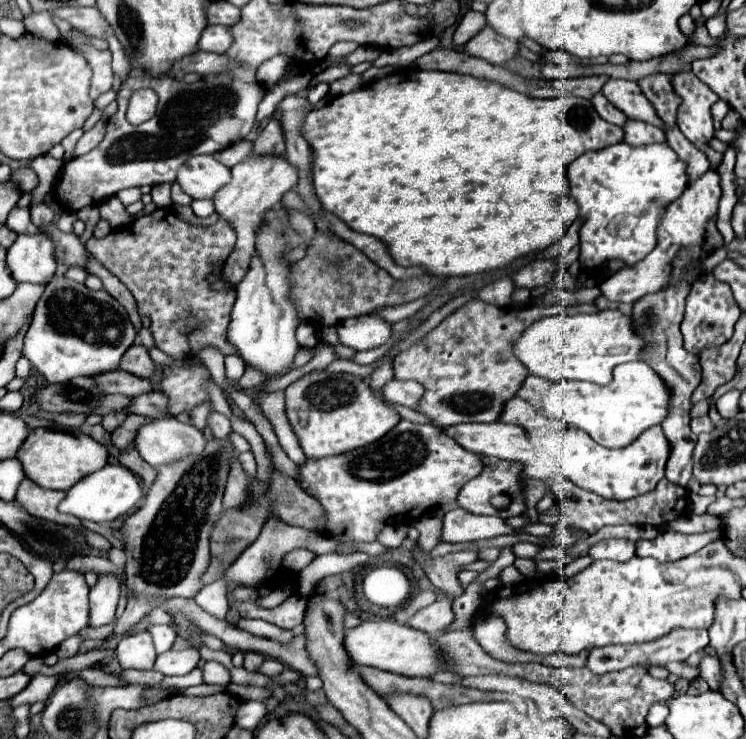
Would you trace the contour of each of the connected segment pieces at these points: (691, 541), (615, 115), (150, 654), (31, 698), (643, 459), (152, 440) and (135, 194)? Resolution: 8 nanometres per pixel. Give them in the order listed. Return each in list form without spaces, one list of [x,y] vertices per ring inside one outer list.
[[[720,530],[704,532],[704,534],[678,534],[678,532],[662,532],[652,540],[640,540],[636,546],[638,556],[650,556],[658,562],[674,562],[680,558],[686,558],[700,548],[704,548],[708,542],[720,538]]]
[[[596,94],[592,98],[592,104],[596,106],[596,112],[600,114],[600,118],[604,118],[606,122],[616,124],[616,126],[624,126],[624,122],[628,122],[628,118],[620,110],[616,110],[602,94]]]
[[[148,632],[124,638],[118,644],[116,654],[118,654],[118,662],[124,670],[128,670],[128,668],[148,670],[154,666],[157,658],[154,644],[152,644],[152,636]]]
[[[38,674],[38,676],[32,676],[30,684],[12,698],[12,706],[20,706],[24,702],[28,704],[34,704],[38,700],[46,702],[52,694],[52,690],[56,688],[56,684],[60,682],[60,674],[54,674],[54,676],[44,676],[44,674]]]
[[[568,426],[562,432],[552,432],[538,438],[534,462],[548,468],[558,468],[560,476],[570,478],[576,486],[592,490],[604,498],[634,498],[654,490],[656,484],[664,478],[668,450],[670,446],[660,426],[644,430],[644,434],[636,438],[636,442],[618,450],[604,448],[582,430]]]
[[[176,418],[154,420],[142,426],[136,436],[136,450],[154,468],[170,464],[174,460],[202,454],[206,438],[192,424],[182,424]]]
[[[128,188],[128,190],[120,190],[118,194],[116,194],[116,198],[124,204],[124,206],[130,206],[130,204],[134,204],[134,202],[138,202],[140,200],[140,188]]]

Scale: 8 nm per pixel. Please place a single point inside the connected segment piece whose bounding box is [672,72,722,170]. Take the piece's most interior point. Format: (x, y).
(694, 118)

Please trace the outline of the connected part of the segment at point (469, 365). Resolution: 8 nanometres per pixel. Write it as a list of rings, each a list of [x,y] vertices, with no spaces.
[[[474,298],[414,346],[400,352],[394,358],[394,376],[400,380],[410,378],[424,386],[424,396],[414,410],[428,416],[440,428],[460,422],[494,422],[498,420],[504,402],[516,394],[528,376],[524,366],[512,354],[514,338],[544,316],[572,312],[576,312],[576,308],[564,308],[560,304],[498,308]]]

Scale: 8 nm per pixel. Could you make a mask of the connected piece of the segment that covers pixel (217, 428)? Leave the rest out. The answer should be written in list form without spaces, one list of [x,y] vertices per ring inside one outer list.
[[[210,412],[210,416],[208,416],[208,426],[212,428],[212,434],[214,434],[214,438],[218,438],[218,440],[228,440],[230,434],[232,434],[232,424],[230,424],[230,420],[228,420],[224,414],[218,414],[218,412]]]

